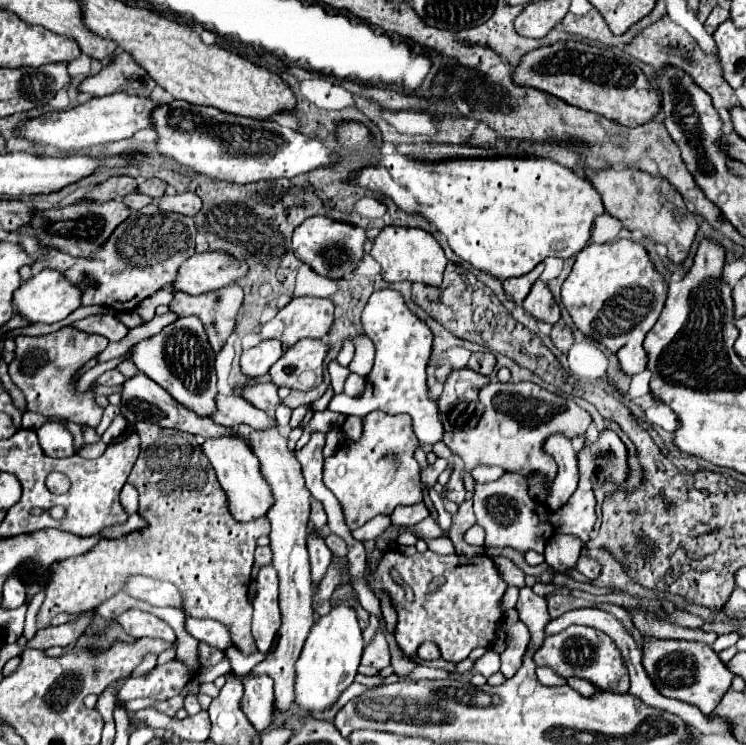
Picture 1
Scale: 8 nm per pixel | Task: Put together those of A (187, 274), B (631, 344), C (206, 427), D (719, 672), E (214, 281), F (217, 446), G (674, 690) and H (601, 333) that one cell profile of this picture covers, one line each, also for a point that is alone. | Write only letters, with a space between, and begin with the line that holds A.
A E
B H
C
D G
F

